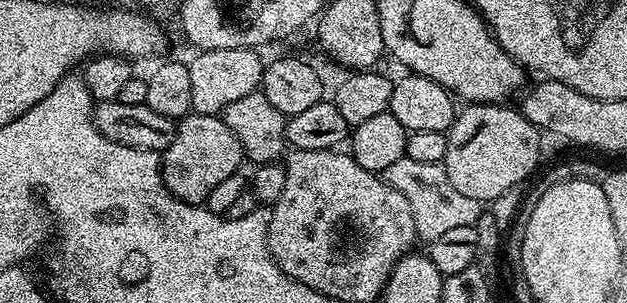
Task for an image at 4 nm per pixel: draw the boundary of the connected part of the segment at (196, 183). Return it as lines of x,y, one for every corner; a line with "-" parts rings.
189,114
176,125
176,137
174,142
163,152
160,158
160,177
164,179
164,185
169,196
177,196
187,204
203,205
208,199
210,190
218,186
218,182
237,175
241,171
240,160
245,159
245,154
240,149
240,143
235,134
226,126
226,122
220,116
197,116

